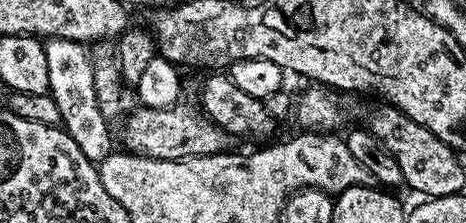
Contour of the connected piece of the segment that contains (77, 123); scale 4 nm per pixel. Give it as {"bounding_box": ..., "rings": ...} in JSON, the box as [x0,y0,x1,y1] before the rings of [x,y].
{"bounding_box":[44,38,114,164],"rings":[[[49,38],[44,42],[44,48],[46,52],[46,63],[49,64],[49,91],[54,101],[57,102],[58,112],[62,112],[62,128],[65,132],[68,133],[74,140],[74,144],[78,144],[78,148],[82,148],[82,156],[86,156],[91,162],[95,162],[97,164],[106,161],[108,157],[114,152],[114,146],[112,146],[112,138],[114,142],[114,134],[108,131],[108,126],[110,126],[109,119],[104,118],[102,116],[102,112],[100,111],[100,104],[98,102],[98,96],[95,95],[94,90],[94,68],[92,67],[92,56],[91,53],[81,43],[79,42],[71,42],[70,40],[66,40],[65,38]]]}

